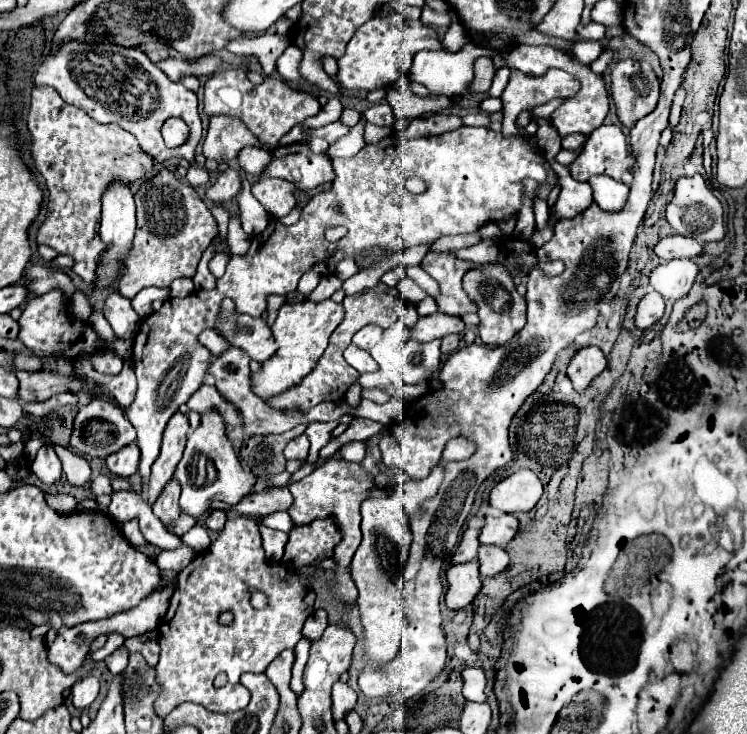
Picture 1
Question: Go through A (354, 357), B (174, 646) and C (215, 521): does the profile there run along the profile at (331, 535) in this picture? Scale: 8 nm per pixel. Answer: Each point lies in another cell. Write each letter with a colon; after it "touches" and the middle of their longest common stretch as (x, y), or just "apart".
A: apart
B: touches (288, 564)
C: apart

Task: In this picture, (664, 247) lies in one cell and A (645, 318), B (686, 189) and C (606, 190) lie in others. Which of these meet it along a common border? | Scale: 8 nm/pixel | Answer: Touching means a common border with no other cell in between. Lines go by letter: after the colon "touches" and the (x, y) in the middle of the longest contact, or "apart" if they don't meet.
A: apart
B: touches (688, 236)
C: apart

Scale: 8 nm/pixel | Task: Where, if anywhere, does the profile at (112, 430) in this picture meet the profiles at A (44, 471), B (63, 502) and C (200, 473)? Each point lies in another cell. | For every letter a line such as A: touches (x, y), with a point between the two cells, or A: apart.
A: apart
B: apart
C: apart

